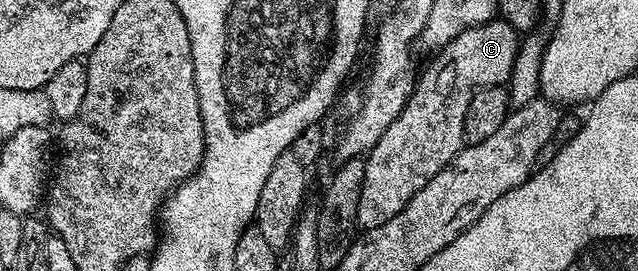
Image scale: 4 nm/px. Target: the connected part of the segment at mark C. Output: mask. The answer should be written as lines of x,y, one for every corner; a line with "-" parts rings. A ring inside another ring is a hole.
493,18
484,24
462,30
458,38
454,38
433,55
436,57
433,58
432,65
421,76
419,73
402,114
398,114
398,118
394,118
394,122
386,126
386,134
378,138
364,160
366,174
362,182
362,198
358,198
358,225
361,229
377,228
382,226
382,222
390,222
390,218
401,212
406,202
410,202
410,198
414,198
414,194
418,194
418,190
422,190
422,186
430,182
430,178
438,175
460,153
466,144
466,110
470,110
474,94
480,88
499,88
508,84
515,59
518,58
521,39
521,33
509,26
507,19

